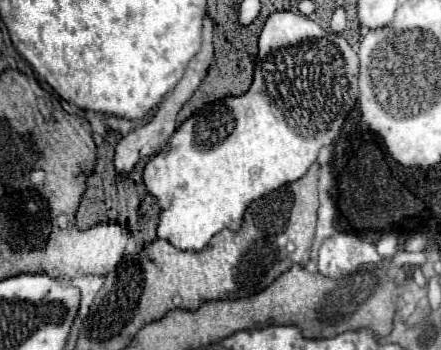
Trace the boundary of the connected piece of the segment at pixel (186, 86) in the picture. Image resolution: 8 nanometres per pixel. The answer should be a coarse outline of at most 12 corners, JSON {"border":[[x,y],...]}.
{"border":[[205,21],[201,51],[147,125],[115,147],[115,169],[129,175],[167,143],[177,113],[213,61],[213,25]]}

